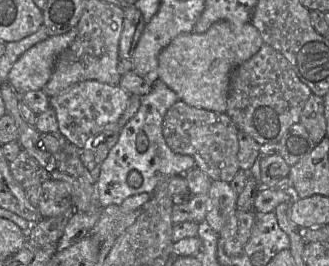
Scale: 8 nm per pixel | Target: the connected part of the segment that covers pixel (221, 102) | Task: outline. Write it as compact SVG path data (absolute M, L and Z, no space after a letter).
M218 21L204 33L193 31L176 36L159 54L158 77L189 106L225 113L231 72L263 44L261 34L251 22Z

